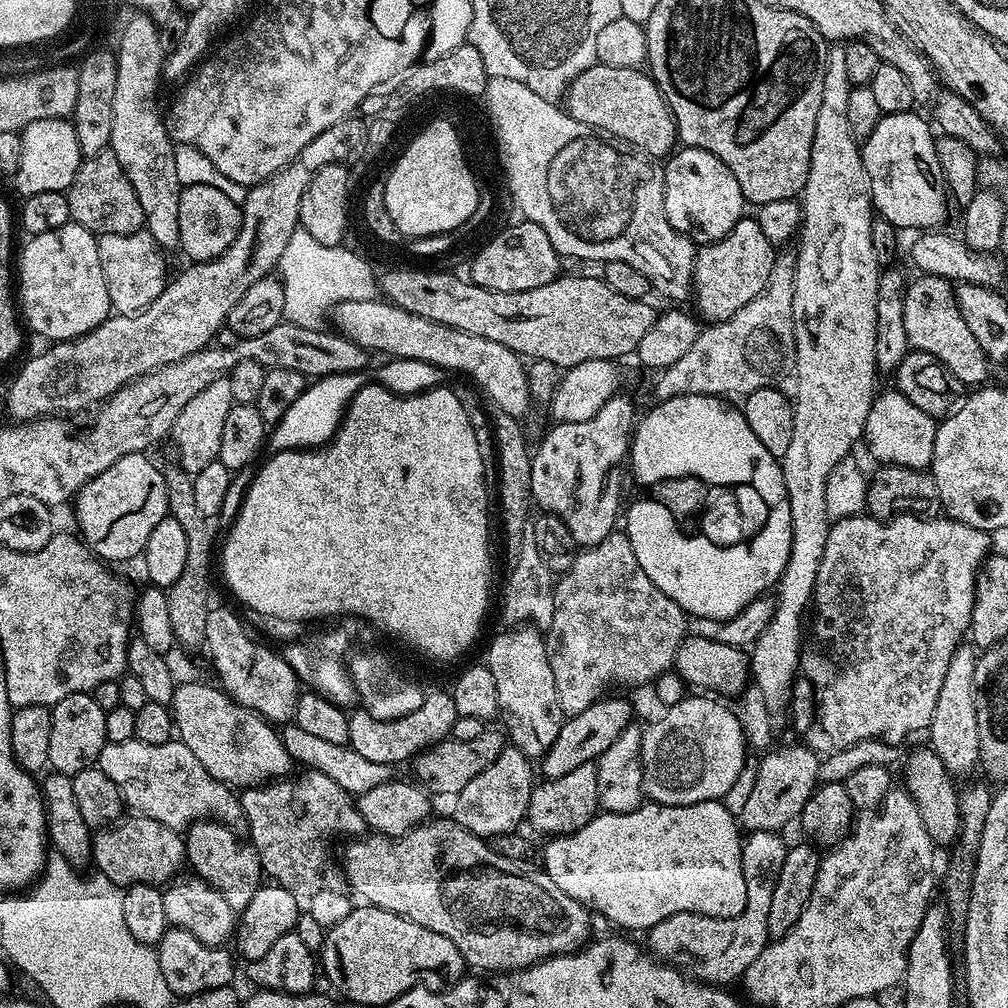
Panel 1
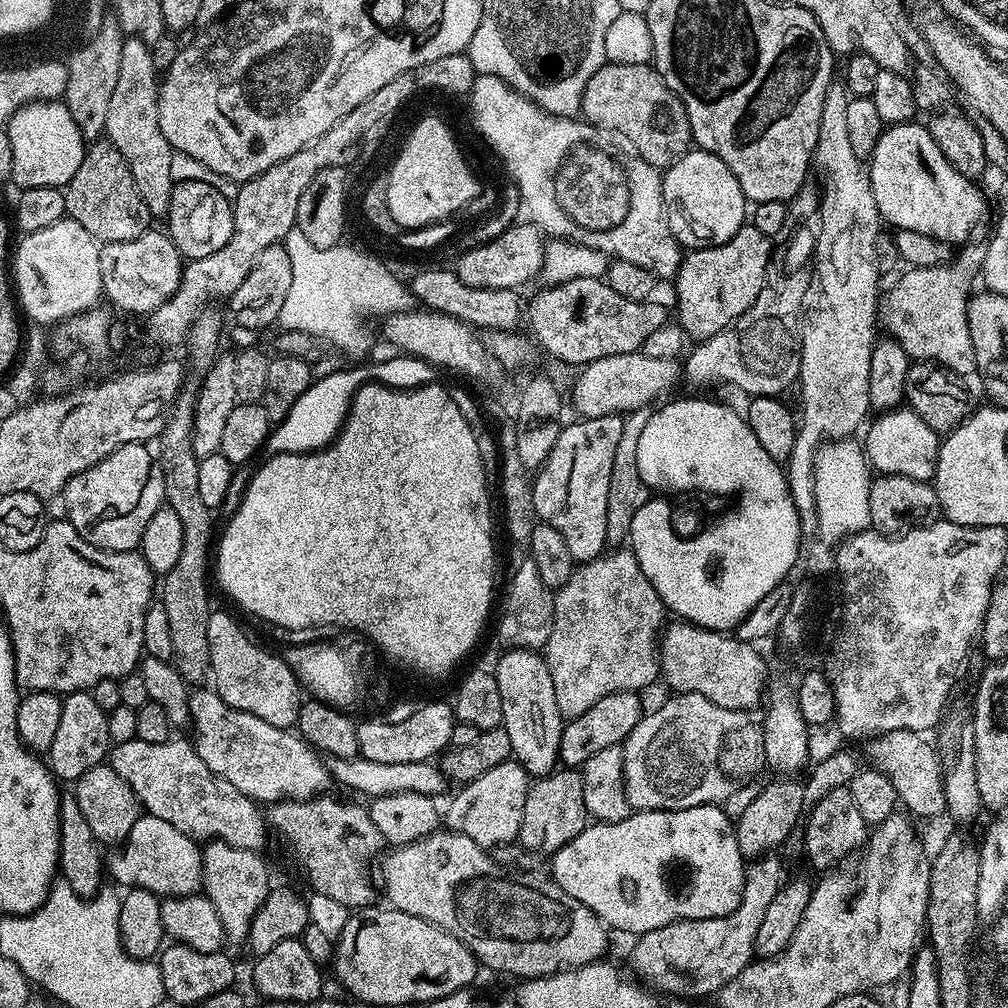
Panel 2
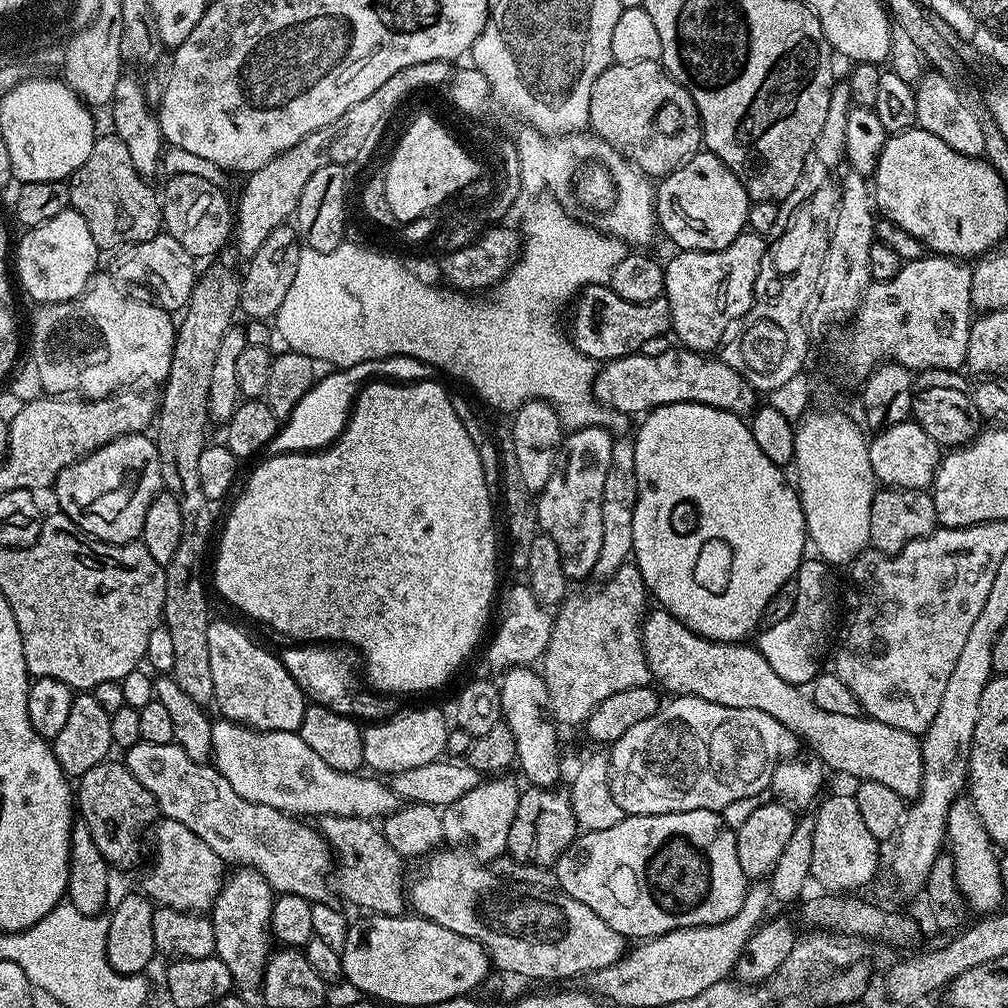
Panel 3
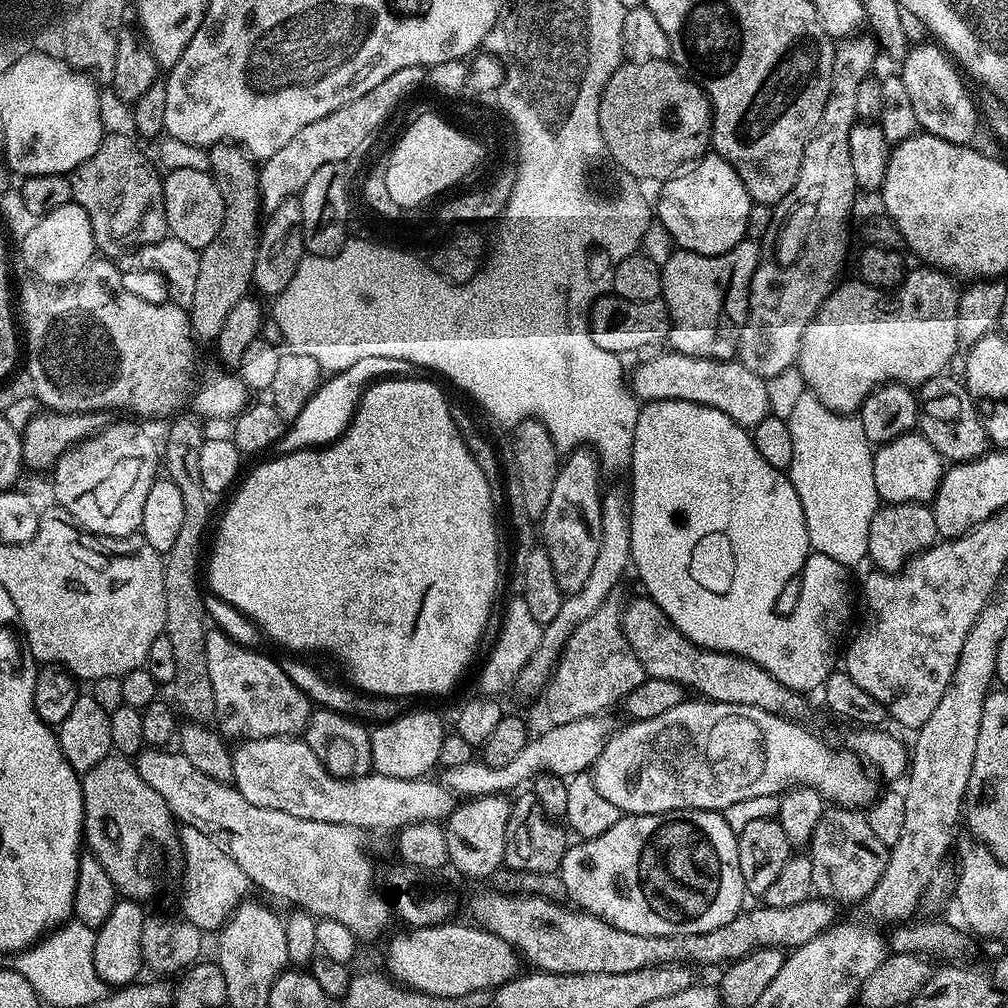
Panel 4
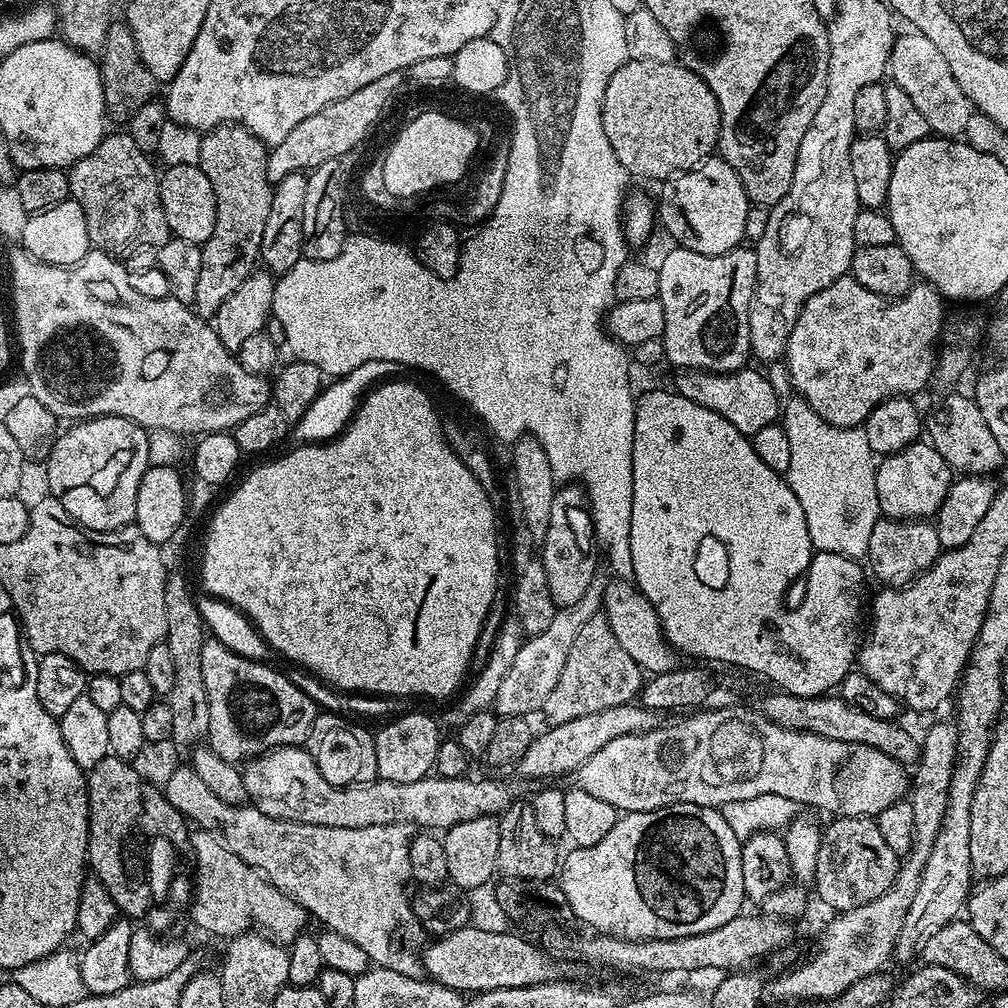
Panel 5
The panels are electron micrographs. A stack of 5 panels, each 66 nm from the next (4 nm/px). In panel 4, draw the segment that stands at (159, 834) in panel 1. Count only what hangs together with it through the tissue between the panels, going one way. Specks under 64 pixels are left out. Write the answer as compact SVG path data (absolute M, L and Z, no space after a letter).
M183 826L179 829L179 844L184 851L184 889L180 892L179 915L198 926L201 932L215 933L224 927L229 916L249 895L248 876L242 866L238 866L234 858L230 858L230 854L226 854L214 841L206 838L202 830L194 830L194 826Z

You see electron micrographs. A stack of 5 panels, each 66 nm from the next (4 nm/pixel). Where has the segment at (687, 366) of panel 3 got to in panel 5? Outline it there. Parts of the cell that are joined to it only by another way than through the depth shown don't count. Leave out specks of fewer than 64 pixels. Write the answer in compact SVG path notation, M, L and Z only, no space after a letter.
M745 366L739 372L694 372L684 370L674 384L675 391L685 396L698 406L706 406L706 410L714 410L714 414L722 414L734 430L751 438L762 430L762 426L777 423L782 415L782 397L774 392L763 371L755 372L752 366Z

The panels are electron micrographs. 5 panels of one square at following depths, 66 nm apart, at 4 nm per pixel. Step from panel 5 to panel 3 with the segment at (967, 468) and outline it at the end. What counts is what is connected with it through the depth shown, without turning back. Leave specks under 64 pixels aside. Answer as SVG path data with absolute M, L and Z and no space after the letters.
M931 368L919 373L912 381L911 419L920 424L941 449L961 448L981 431L982 417L969 388L969 381L959 371L950 368Z

